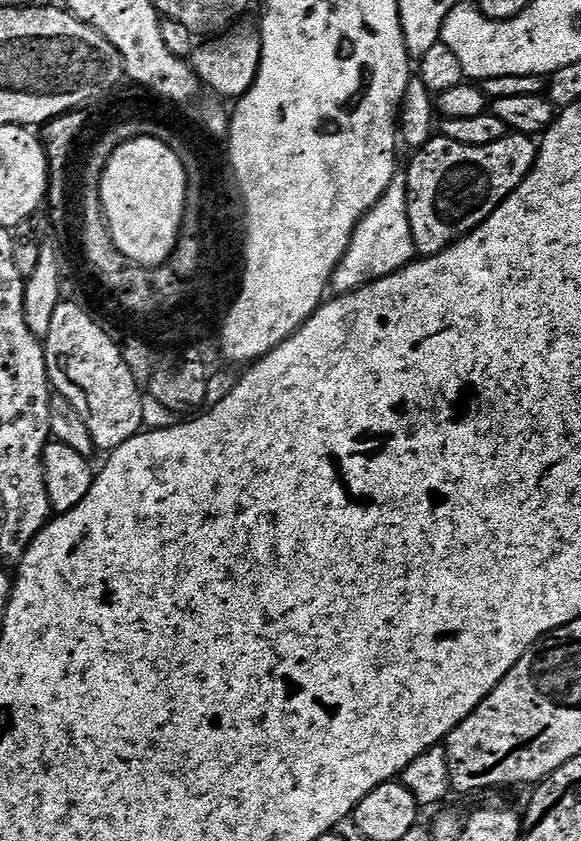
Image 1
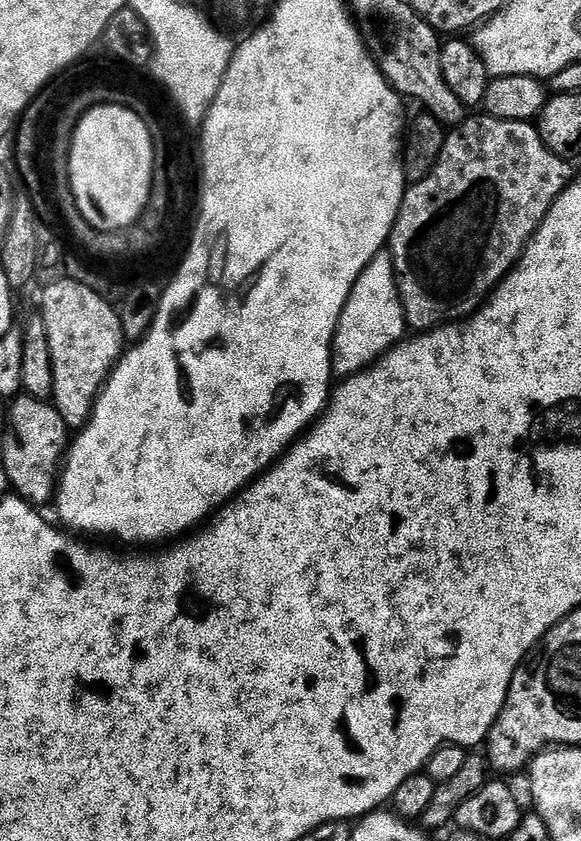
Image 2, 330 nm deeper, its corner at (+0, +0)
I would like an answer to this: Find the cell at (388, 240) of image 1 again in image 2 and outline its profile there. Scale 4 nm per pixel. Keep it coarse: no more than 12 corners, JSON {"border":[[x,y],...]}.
{"border":[[391,251],[362,270],[332,343],[356,377],[405,339]]}

